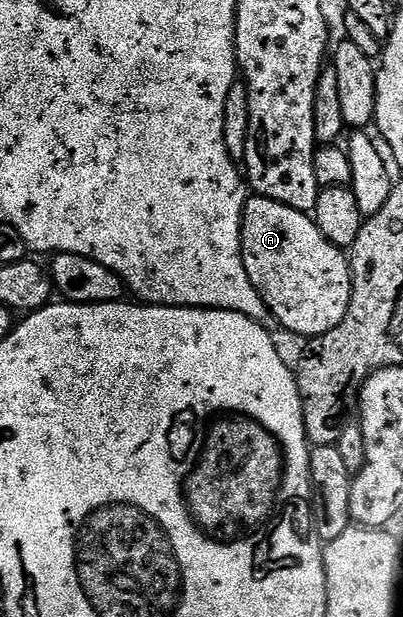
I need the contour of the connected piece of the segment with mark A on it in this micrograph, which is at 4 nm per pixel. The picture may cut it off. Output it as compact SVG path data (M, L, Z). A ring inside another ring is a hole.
M250 196L245 202L241 220L241 254L250 283L255 291L259 291L263 303L267 303L282 330L290 329L304 339L312 339L322 337L343 323L353 290L349 258L338 245L332 245L325 238L310 214L300 213L266 197Z

